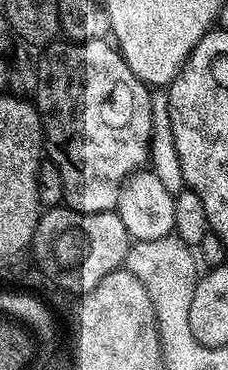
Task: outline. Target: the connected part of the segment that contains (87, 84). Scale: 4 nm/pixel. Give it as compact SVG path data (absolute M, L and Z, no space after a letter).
M58 39L45 46L41 53L42 58L38 61L38 101L36 100L36 108L38 117L42 121L45 152L48 154L49 160L53 161L54 165L59 169L60 179L63 181L65 204L81 213L108 213L117 210L118 196L122 190L122 185L134 173L139 172L150 159L150 136L154 126L154 103L151 90L136 76L132 71L132 67L128 67L128 63L122 58L122 54L109 40L72 41Z

